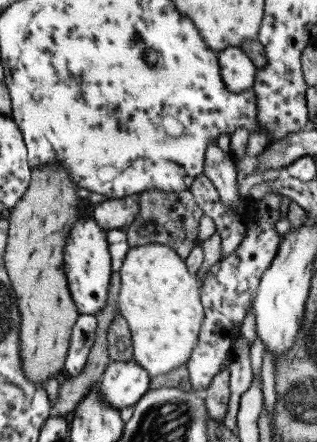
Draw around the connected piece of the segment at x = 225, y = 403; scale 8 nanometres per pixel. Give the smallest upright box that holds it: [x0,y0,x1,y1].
[205,364,230,422]

